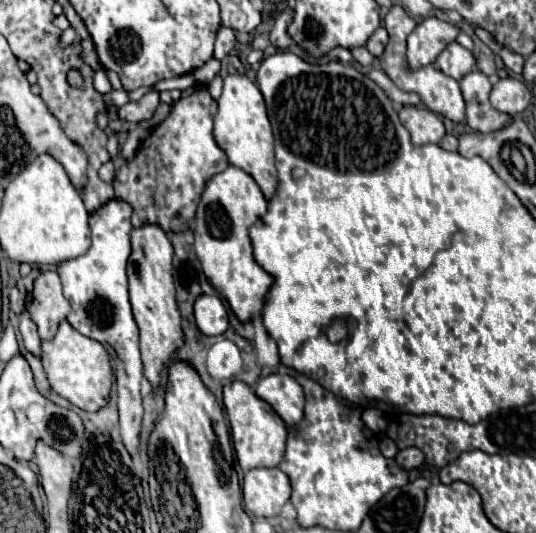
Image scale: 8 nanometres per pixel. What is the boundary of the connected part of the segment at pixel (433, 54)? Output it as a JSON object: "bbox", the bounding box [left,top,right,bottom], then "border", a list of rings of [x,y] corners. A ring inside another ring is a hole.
{"bbox":[407,17,461,69],"border":[[[439,17],[423,19],[415,31],[411,33],[411,47],[407,37],[407,61],[413,69],[429,65],[437,59],[437,55],[457,39],[461,29],[453,23],[447,23]]]}

